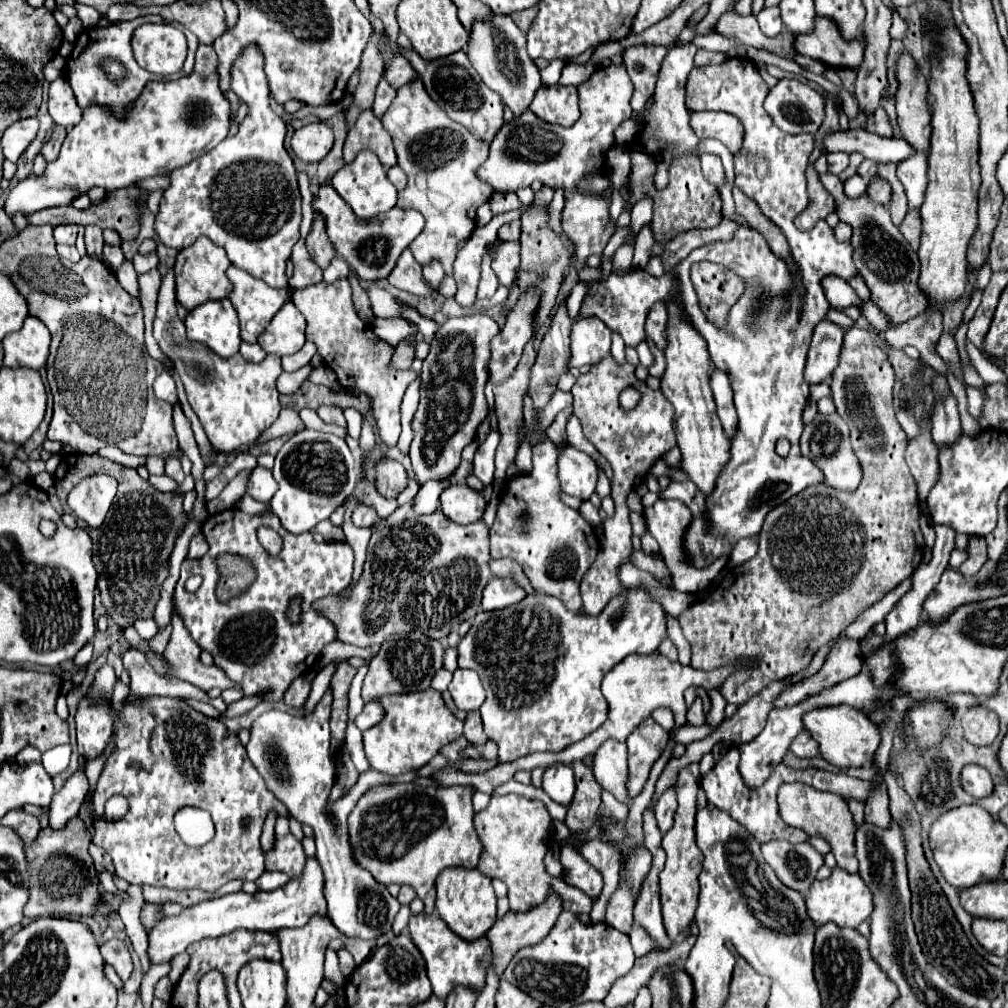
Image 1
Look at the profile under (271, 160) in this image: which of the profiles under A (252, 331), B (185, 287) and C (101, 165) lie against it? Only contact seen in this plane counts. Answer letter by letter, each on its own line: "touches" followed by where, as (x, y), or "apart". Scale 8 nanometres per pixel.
A: touches (258, 278)
B: touches (213, 243)
C: touches (197, 156)

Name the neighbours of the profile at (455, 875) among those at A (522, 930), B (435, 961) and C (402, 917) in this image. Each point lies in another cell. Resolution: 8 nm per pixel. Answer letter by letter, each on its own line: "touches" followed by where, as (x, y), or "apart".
A: touches (490, 927)
B: touches (454, 931)
C: apart

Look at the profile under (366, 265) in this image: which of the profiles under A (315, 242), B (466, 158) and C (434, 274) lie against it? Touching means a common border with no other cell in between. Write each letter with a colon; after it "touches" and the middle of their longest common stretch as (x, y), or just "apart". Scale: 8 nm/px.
A: touches (326, 232)
B: touches (420, 214)
C: apart

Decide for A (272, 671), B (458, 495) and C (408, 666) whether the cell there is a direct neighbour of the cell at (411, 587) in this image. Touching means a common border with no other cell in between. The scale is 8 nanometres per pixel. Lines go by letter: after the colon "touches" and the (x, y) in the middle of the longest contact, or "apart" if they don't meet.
A: touches (325, 616)
B: touches (457, 522)
C: touches (409, 632)

